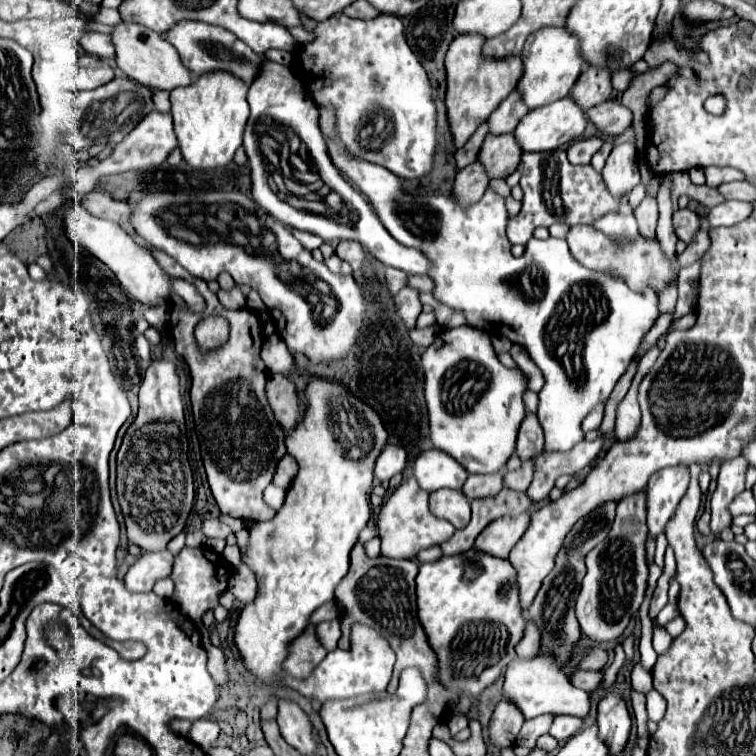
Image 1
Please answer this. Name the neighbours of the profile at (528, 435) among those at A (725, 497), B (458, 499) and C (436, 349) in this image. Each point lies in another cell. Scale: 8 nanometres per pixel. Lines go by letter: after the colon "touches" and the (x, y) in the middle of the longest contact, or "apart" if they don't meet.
A: apart
B: apart
C: touches (521, 423)

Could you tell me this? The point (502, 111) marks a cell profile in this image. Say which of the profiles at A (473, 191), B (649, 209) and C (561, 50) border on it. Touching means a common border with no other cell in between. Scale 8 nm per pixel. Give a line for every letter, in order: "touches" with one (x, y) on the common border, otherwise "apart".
A: apart
B: apart
C: touches (521, 99)

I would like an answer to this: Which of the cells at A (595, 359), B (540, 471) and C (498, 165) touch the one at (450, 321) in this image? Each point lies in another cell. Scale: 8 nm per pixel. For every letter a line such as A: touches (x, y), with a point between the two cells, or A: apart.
A: touches (450, 307)
B: apart
C: apart

